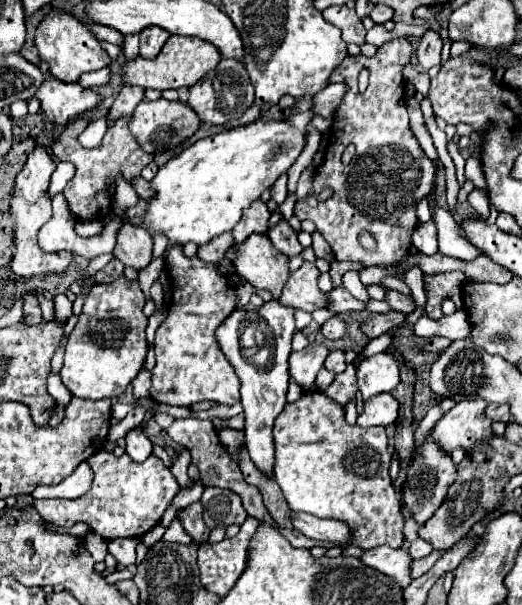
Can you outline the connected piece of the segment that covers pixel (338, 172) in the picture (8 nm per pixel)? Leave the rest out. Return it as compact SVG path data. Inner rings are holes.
M393 38L379 46L377 54L371 58L363 54L347 54L329 78L329 82L345 82L349 90L335 112L331 140L323 164L315 170L313 190L315 196L325 188L331 188L333 194L327 200L313 196L297 202L295 214L299 220L309 218L315 222L317 230L331 246L335 260L399 268L401 260L411 254L411 236L417 228L417 204L433 192L437 176L435 162L425 156L417 138L409 130L409 116L403 98L403 68L411 64L411 56L411 42L407 38ZM363 66L369 68L371 76L367 90L359 94L357 74ZM347 144L355 144L357 152L345 166L341 164L341 154ZM363 230L375 236L375 252L367 252L359 246L357 234Z

